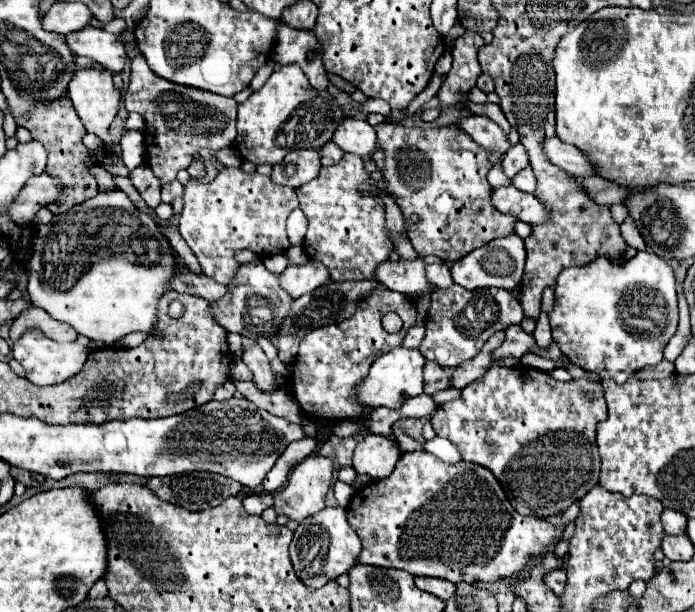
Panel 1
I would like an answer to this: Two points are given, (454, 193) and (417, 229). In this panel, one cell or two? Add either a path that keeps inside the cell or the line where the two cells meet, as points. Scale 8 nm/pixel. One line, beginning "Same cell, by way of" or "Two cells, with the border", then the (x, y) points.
Same cell, by way of (444, 186), (418, 202), (429, 223)

